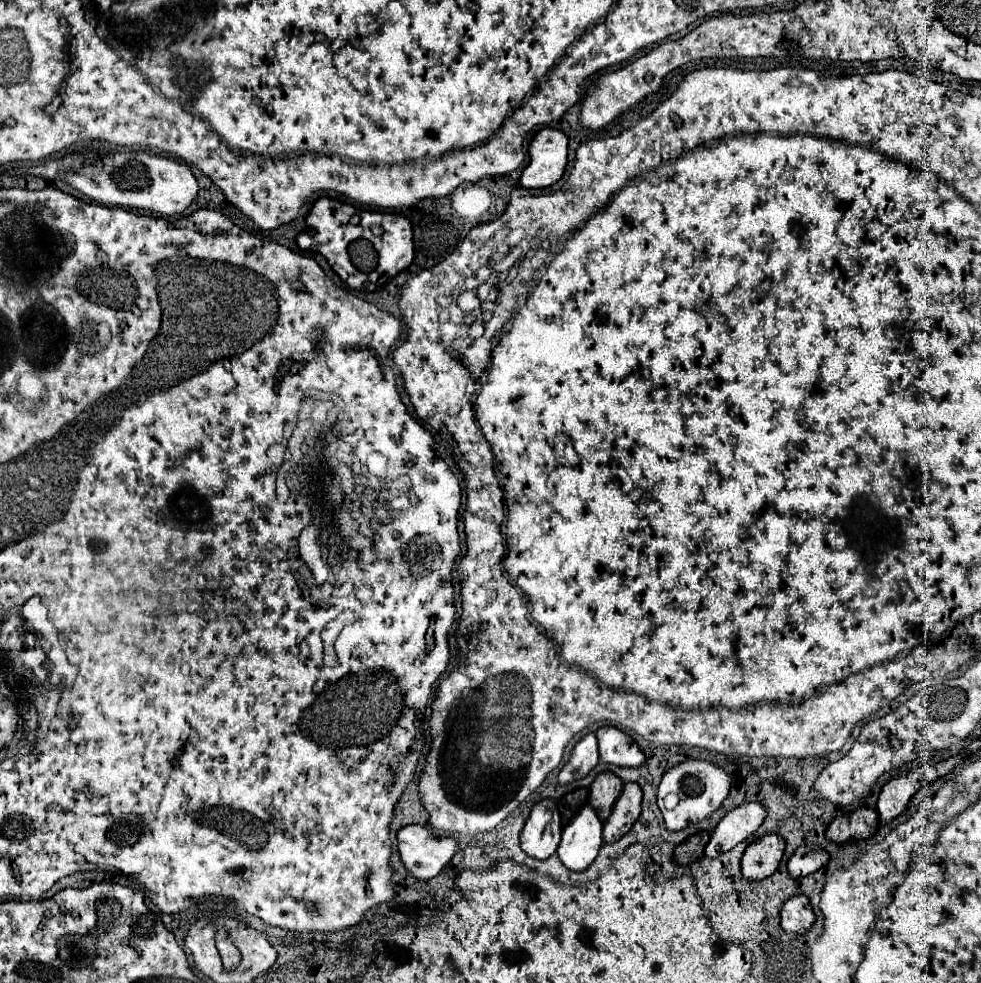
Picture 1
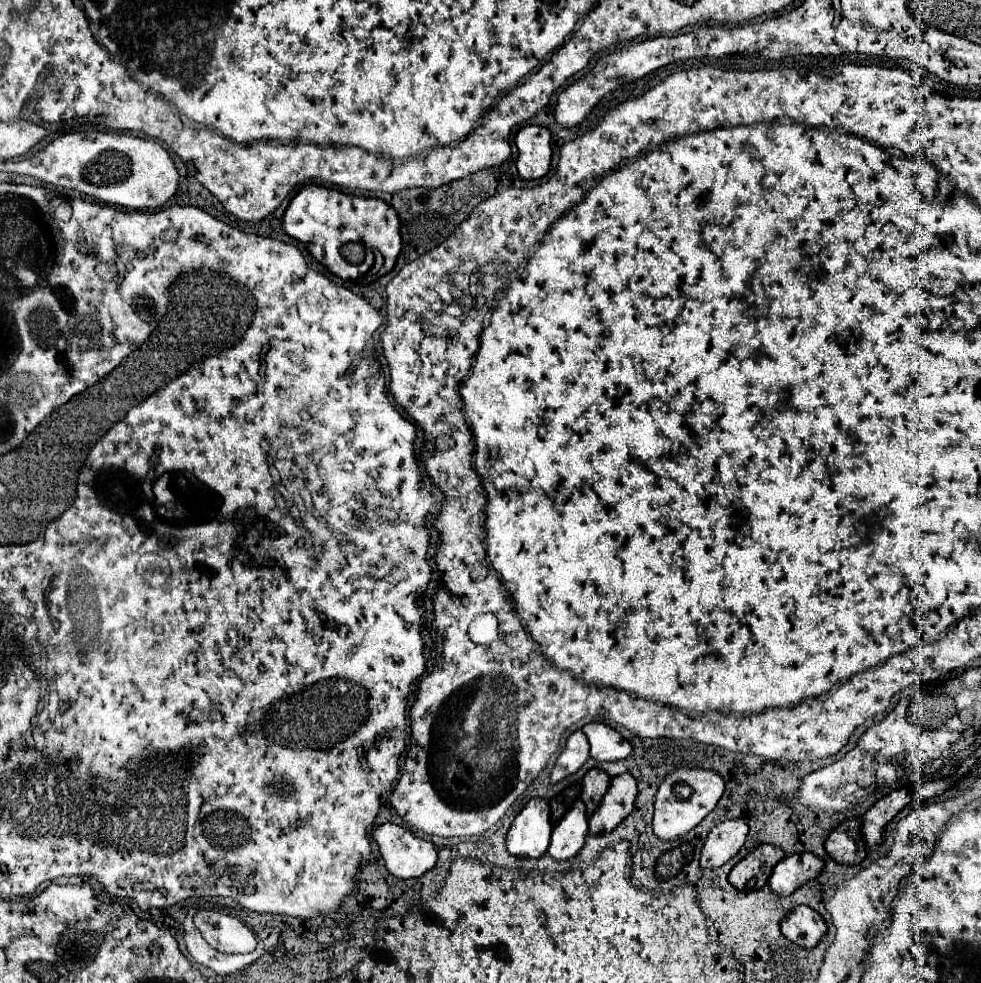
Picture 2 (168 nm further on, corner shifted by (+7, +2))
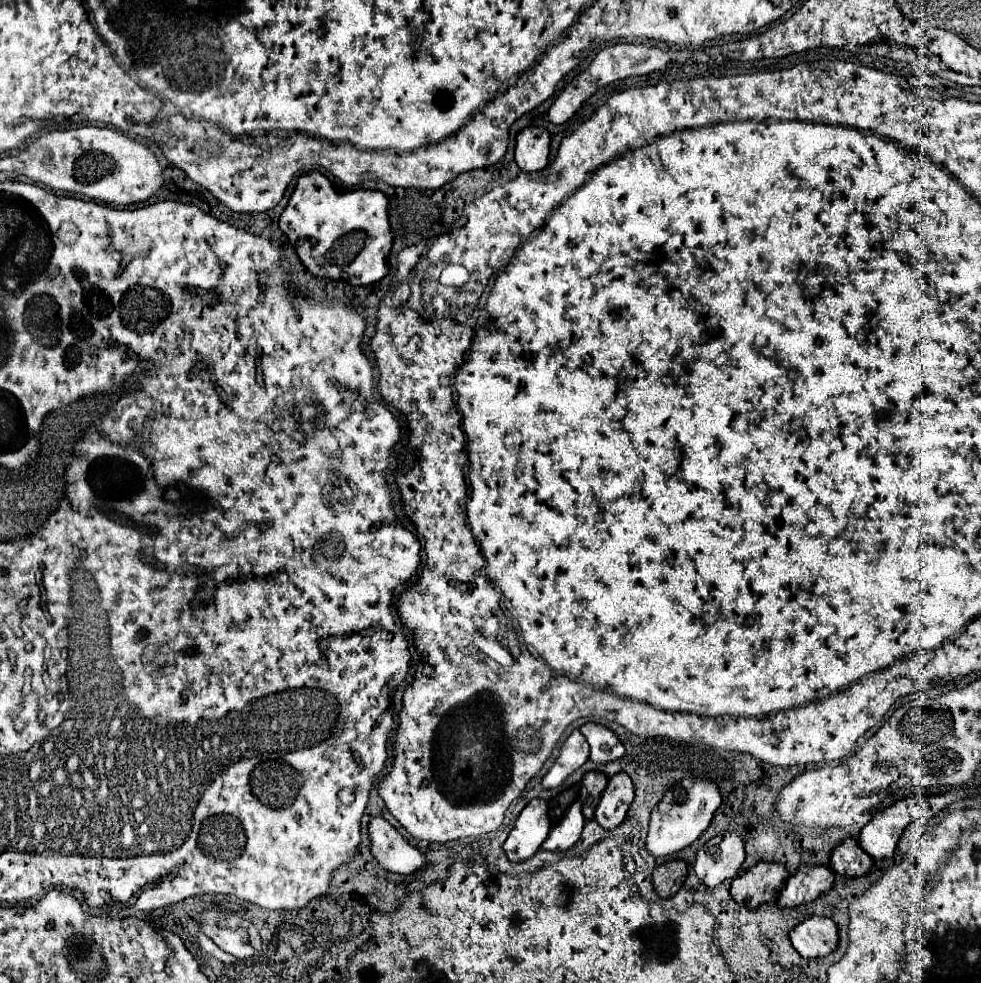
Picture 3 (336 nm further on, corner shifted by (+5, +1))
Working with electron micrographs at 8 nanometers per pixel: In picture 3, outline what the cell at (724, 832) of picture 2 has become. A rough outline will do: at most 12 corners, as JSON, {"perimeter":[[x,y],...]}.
{"perimeter":[[712,837],[696,853],[694,871],[706,887],[738,875],[744,839]]}

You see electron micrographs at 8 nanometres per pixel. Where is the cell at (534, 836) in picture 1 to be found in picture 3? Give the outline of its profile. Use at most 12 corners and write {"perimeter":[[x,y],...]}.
{"perimeter":[[532,799],[504,843],[510,861],[530,859],[548,833],[546,801]]}

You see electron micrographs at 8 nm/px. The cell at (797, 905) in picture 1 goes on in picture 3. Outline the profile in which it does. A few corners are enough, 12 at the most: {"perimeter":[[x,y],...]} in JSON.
{"perimeter":[[810,917],[790,933],[804,959],[822,959],[838,945],[828,917]]}

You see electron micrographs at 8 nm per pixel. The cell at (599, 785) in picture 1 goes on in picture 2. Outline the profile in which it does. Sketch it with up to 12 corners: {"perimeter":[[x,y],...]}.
{"perimeter":[[600,768],[584,776],[582,802],[588,816],[602,802],[610,776]]}

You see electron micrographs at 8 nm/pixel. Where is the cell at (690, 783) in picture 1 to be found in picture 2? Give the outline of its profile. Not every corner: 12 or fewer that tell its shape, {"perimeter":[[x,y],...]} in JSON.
{"perimeter":[[678,768],[658,786],[654,834],[676,840],[724,794],[720,774]]}

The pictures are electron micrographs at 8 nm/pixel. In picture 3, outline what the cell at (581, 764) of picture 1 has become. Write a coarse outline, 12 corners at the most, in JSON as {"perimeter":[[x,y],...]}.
{"perimeter":[[580,731],[562,743],[560,755],[544,775],[542,787],[558,787],[588,761]]}

